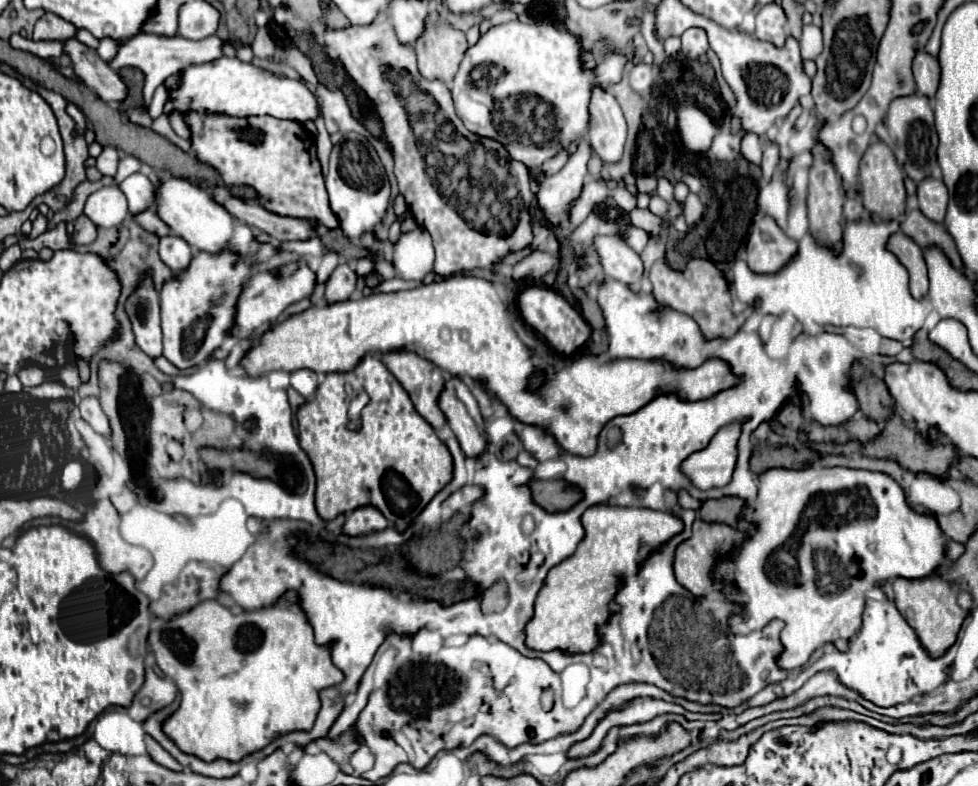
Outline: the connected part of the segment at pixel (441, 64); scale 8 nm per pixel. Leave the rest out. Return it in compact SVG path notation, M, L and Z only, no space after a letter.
M431 12L431 20L435 20L435 28L427 28L415 44L417 66L423 78L449 84L455 78L469 44L463 32L439 22L437 12Z

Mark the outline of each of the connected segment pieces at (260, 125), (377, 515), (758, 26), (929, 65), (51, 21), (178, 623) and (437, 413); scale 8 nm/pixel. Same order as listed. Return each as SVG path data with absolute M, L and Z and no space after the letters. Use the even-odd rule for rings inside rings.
M185 116L185 122L191 126L193 154L205 164L215 164L215 168L223 172L223 180L227 180L227 184L251 184L259 196L267 200L267 204L263 204L267 210L293 218L335 218L329 208L321 166L315 156L313 134L309 134L301 124L271 116L251 116L247 120L233 116Z
M363 506L363 508L357 508L357 510L353 510L345 516L343 534L347 534L347 536L365 536L365 534L385 530L387 526L389 526L389 522L385 520L385 516L377 508Z
M775 2L765 4L759 8L755 18L755 36L759 40L767 40L771 44L783 46L783 40L787 38L785 22L787 22L787 16L779 4Z
M919 52L913 60L913 74L917 82L917 94L933 98L939 86L939 60L927 52Z
M45 12L33 30L33 40L67 40L77 34L77 28L53 12Z
M207 600L207 604L199 604L199 608L193 608L191 612L187 612L187 616L175 616L175 620L169 622L159 622L157 628L151 630L149 634L149 646L155 652L157 658L157 666L165 672L165 676L173 678L179 692L181 692L181 706L179 710L163 724L165 734L187 754L193 754L205 762L217 760L217 758L225 758L231 762L239 762L241 758L261 750L263 746L267 746L271 740L275 740L277 736L283 736L287 732L293 730L305 730L309 732L313 726L313 720L321 708L321 700L319 700L319 692L323 688L329 686L337 686L345 676L339 668L335 668L331 664L331 656L327 656L327 648L319 648L313 640L313 628L307 624L307 620L303 620L303 616L299 616L299 612L295 612L295 608L287 608L287 604L283 604L283 600L279 600L279 604L275 604L275 608L261 608L259 612L243 612L243 614L231 614L229 608L225 608L221 602L217 600Z
M395 350L383 356L383 364L393 372L399 384L411 396L417 412L433 426L443 428L447 424L443 410L439 408L439 394L443 392L445 378L443 372L423 360L421 356L405 350Z

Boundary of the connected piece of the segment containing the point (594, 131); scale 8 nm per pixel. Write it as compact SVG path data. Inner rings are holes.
M595 92L591 98L591 128L587 140L603 162L619 162L623 156L627 124L623 112L609 92Z

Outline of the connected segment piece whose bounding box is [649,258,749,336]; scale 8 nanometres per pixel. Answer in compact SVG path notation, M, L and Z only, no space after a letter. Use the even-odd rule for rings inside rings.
M657 260L649 270L649 280L659 304L693 316L695 322L703 328L705 336L731 336L731 332L737 332L749 316L749 312L743 312L739 316L731 312L731 292L727 280L709 260L689 260L685 272L675 272L663 260Z

